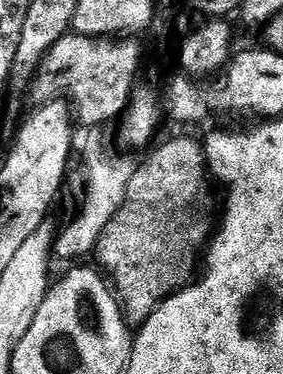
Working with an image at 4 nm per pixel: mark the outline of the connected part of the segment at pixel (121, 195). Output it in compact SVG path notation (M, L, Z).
M80 127L79 129L76 129L76 132L74 134L74 144L72 146L72 149L74 151L76 151L78 159L79 159L79 156L80 156L80 158L82 160L82 162L81 162L81 172L83 174L83 182L84 182L83 188L85 190L85 196L83 198L83 202L81 204L81 208L79 210L79 214L64 229L62 227L60 229L60 232L56 235L55 244L54 244L54 247L53 247L53 252L54 252L54 255L58 259L60 257L63 260L73 260L72 262L75 262L75 261L84 259L84 258L81 258L81 257L83 257L87 254L88 254L88 256L92 255L94 253L94 249L95 249L96 244L100 240L101 232L103 232L105 230L105 228L108 227L109 221L111 221L113 216L116 215L116 212L118 212L121 204L124 202L125 196L127 195L129 180L132 179L133 172L135 171L135 168L136 168L136 165L137 165L136 159L133 160L131 158L122 158L121 155L115 154L115 153L107 150L104 147L105 136L104 136L103 133L105 133L105 132L100 127Z

